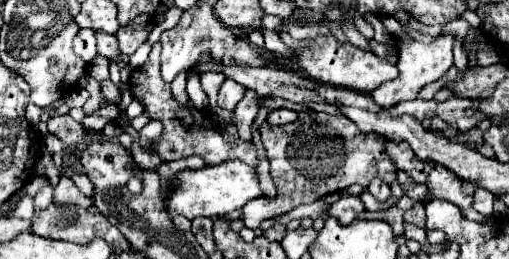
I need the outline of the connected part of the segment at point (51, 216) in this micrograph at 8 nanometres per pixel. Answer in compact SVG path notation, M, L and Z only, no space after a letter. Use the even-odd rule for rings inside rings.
M54 201L32 217L32 233L70 243L88 243L104 237L108 227L110 223L96 207L76 209L76 205L56 205Z

